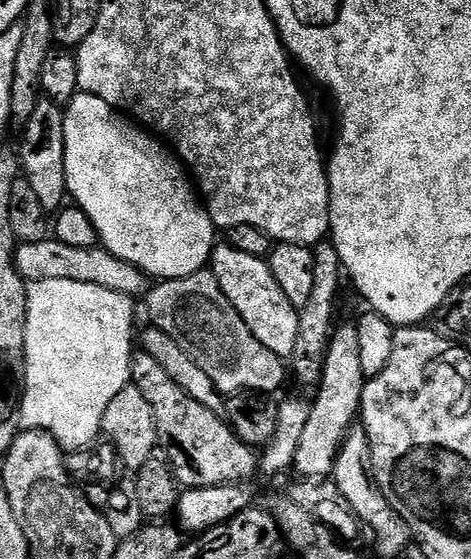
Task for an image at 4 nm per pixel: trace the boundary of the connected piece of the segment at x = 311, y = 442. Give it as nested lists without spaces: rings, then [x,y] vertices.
[[[342,323],[331,334],[329,348],[326,350],[322,380],[316,387],[318,399],[313,399],[311,415],[304,427],[303,436],[296,448],[293,469],[298,469],[303,479],[322,480],[333,475],[334,462],[342,442],[350,433],[362,409],[362,390],[366,386],[360,359],[360,343],[357,341],[356,324]]]

